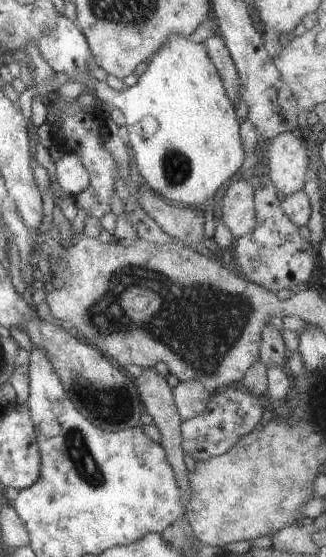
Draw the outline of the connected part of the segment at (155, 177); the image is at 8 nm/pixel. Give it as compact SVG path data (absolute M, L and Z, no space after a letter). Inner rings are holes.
M171 34L150 59L147 70L137 78L137 83L124 91L114 90L105 81L96 79L93 82L96 98L100 103L111 104L125 116L131 159L135 161L145 186L170 204L199 210L199 206L213 201L217 190L241 170L245 160L234 104L227 97L219 74L209 60L205 44L183 38L181 34Z

